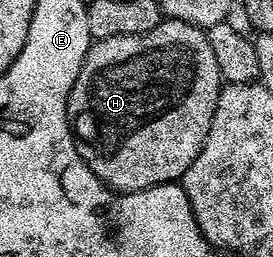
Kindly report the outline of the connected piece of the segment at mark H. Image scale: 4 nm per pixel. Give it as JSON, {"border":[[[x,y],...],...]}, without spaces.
{"border":[[[165,18],[154,29],[150,29],[150,33],[95,40],[89,46],[82,69],[72,86],[72,92],[68,94],[68,117],[72,124],[72,133],[77,142],[78,153],[84,158],[90,170],[104,182],[104,186],[116,193],[145,191],[163,183],[183,180],[186,169],[190,169],[194,157],[198,157],[198,153],[202,153],[202,145],[210,133],[210,121],[214,121],[214,109],[218,105],[221,86],[218,60],[214,58],[214,49],[210,49],[208,33],[203,27],[195,27],[186,21]]]}

